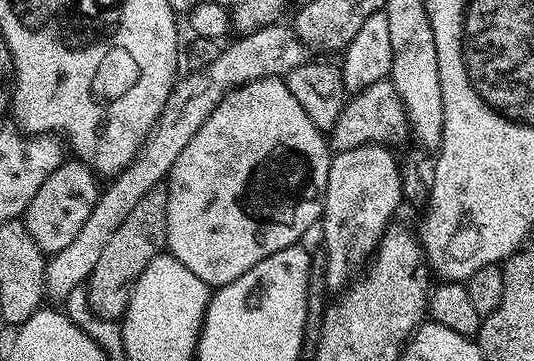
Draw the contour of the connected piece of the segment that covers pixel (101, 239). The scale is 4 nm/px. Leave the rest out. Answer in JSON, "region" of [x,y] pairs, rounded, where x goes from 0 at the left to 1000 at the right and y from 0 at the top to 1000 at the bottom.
{"region":[[[536,64],[496,69],[470,91],[455,91],[431,127],[418,133],[408,161],[397,166],[386,186],[363,199],[350,199],[326,238],[307,285],[307,307],[300,307],[300,330],[288,343],[288,360],[273,377],[273,393],[262,418],[225,476],[212,482],[206,515],[193,521],[184,540],[184,557],[172,573],[172,596],[150,629],[142,662],[120,684],[120,695],[99,704],[86,726],[86,823],[103,823],[109,839],[122,837],[135,806],[152,798],[172,762],[172,740],[187,720],[187,704],[210,662],[210,640],[240,607],[240,593],[277,529],[298,521],[318,488],[322,452],[330,452],[337,418],[352,407],[360,374],[382,346],[382,330],[404,307],[412,274],[433,247],[448,235],[463,235],[479,219],[496,213],[534,216],[547,186],[562,186],[577,166],[573,122],[552,97],[549,78]]]}

